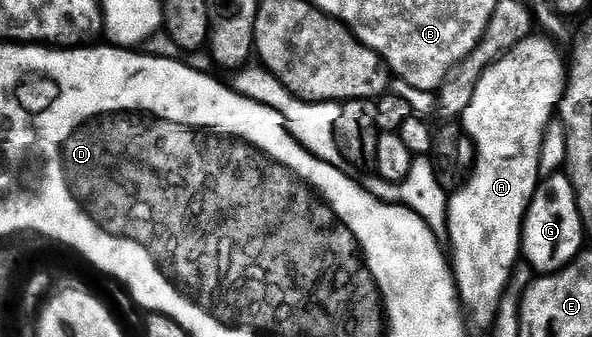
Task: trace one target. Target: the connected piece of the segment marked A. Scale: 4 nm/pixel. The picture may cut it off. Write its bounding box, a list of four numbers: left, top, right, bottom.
[446,34,565,321]

